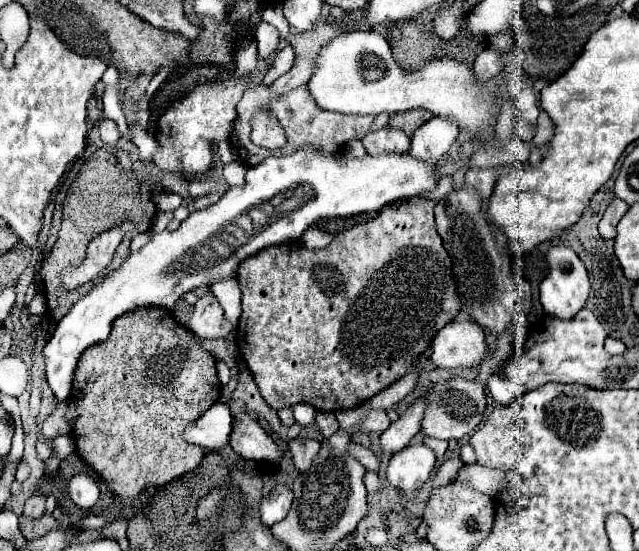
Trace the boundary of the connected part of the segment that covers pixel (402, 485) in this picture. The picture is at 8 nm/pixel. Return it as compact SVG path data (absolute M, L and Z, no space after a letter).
M414 443L404 447L404 451L392 455L386 469L386 479L400 491L416 491L428 481L434 463L434 451L428 449L424 443Z

